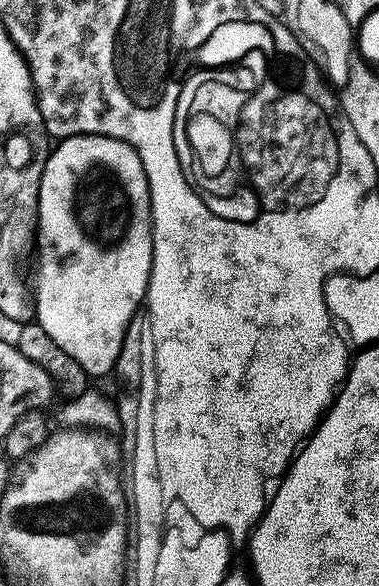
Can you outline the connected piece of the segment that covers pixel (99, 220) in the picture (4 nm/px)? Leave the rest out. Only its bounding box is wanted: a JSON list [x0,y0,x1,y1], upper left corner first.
[34,134,152,374]

